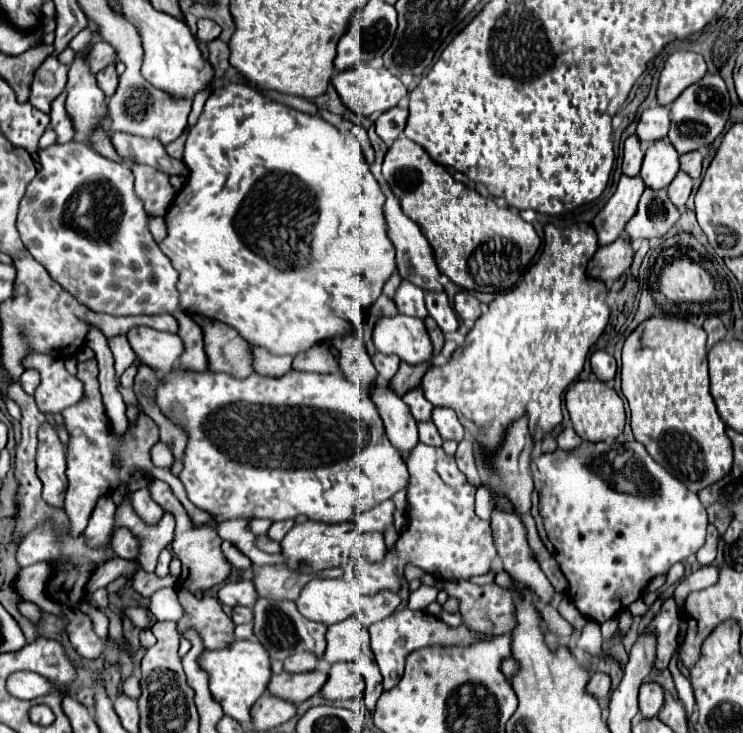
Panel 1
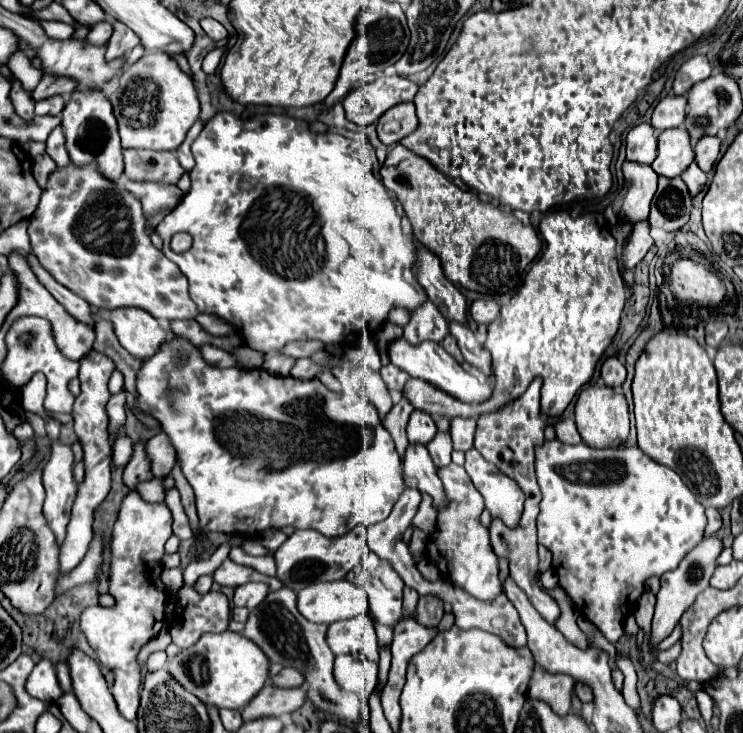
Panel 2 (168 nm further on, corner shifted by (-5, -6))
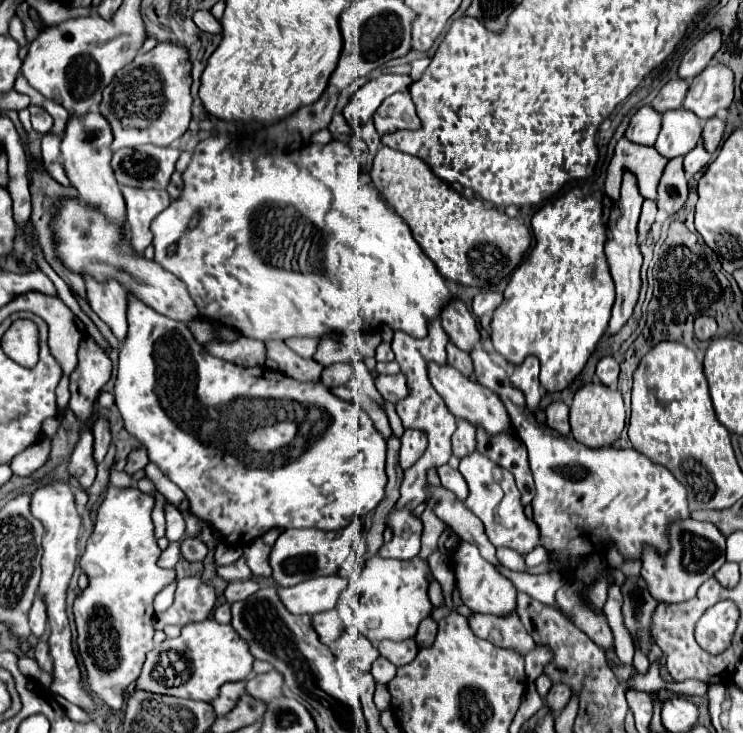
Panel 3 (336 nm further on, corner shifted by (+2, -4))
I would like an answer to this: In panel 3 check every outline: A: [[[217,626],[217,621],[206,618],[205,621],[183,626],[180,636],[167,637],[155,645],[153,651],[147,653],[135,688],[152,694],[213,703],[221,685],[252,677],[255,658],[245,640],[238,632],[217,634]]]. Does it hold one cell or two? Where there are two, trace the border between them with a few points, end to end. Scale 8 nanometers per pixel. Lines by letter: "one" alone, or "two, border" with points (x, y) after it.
A: one

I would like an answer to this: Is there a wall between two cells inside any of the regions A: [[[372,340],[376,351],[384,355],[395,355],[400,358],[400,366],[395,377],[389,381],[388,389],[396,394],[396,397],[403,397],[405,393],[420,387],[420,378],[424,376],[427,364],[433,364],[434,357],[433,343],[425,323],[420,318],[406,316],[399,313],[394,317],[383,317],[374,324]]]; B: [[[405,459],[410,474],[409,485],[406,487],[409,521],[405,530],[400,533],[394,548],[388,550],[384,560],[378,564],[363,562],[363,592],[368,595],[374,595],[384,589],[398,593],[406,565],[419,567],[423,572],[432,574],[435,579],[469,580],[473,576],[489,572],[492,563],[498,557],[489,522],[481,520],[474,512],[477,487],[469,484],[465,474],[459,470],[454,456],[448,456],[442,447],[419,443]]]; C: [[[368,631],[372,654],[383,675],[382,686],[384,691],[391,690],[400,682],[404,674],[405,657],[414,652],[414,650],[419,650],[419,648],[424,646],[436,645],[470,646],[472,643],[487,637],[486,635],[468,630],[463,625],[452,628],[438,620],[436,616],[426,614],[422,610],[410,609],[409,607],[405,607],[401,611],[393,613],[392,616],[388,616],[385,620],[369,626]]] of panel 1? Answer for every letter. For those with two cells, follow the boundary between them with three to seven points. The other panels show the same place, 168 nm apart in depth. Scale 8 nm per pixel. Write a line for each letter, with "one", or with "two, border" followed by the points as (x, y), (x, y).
A: two, border (400, 361), (402, 360), (408, 364), (421, 362), (426, 364)
B: one
C: one

